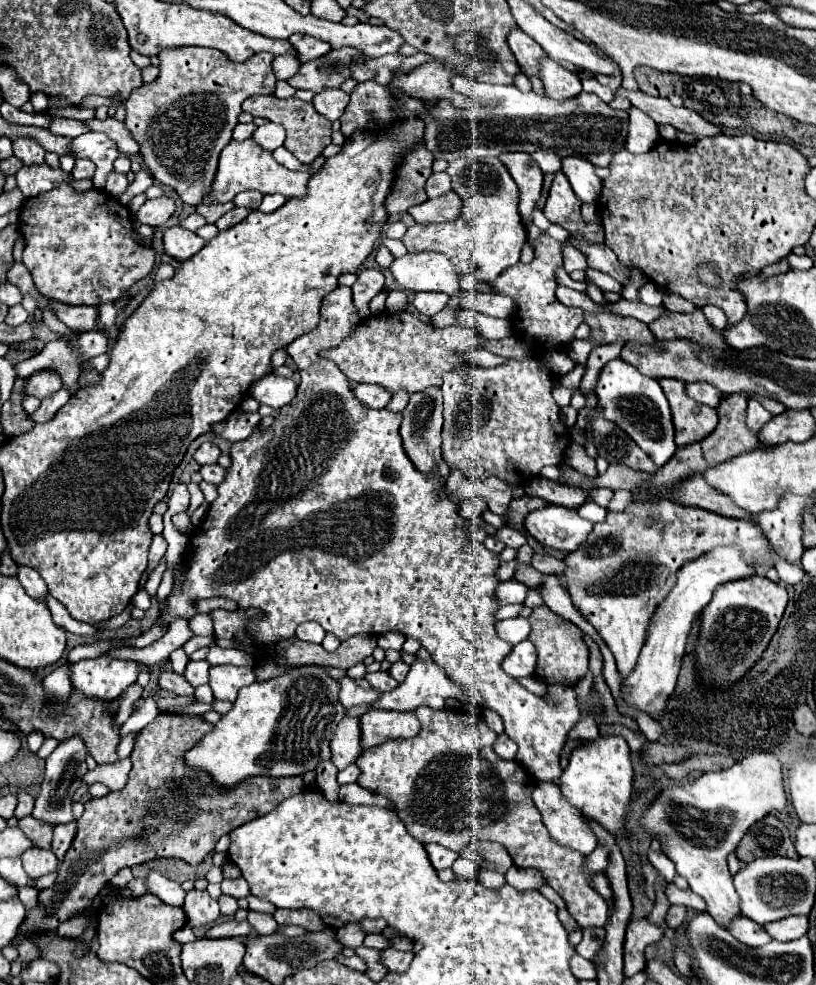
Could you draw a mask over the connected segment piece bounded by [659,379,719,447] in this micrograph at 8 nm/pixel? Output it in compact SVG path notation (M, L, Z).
M659 379L659 385L671 405L675 425L675 445L685 447L703 441L715 431L719 417L713 407L701 405L685 395L685 383L679 379Z

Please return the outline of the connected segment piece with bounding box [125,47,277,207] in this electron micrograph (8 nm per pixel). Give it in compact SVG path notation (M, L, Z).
M167 49L159 53L159 79L135 89L125 101L125 123L141 145L145 165L159 183L173 187L183 203L197 207L211 193L219 153L231 141L241 103L251 95L275 93L273 59L275 55L259 53L237 63L215 49Z

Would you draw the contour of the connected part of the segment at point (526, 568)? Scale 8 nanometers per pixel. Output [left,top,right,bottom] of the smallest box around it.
[513,565,543,589]

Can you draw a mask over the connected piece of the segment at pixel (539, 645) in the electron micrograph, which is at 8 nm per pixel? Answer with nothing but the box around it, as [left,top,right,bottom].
[529,607,589,685]

